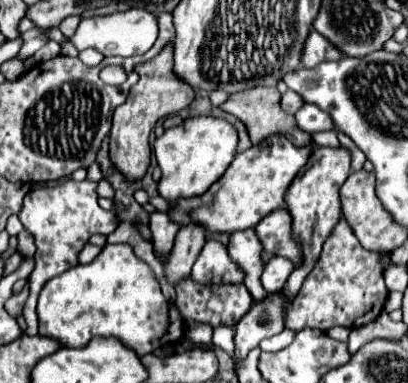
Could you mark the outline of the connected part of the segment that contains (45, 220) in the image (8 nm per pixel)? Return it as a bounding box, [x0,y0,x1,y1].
[19,181,119,335]

